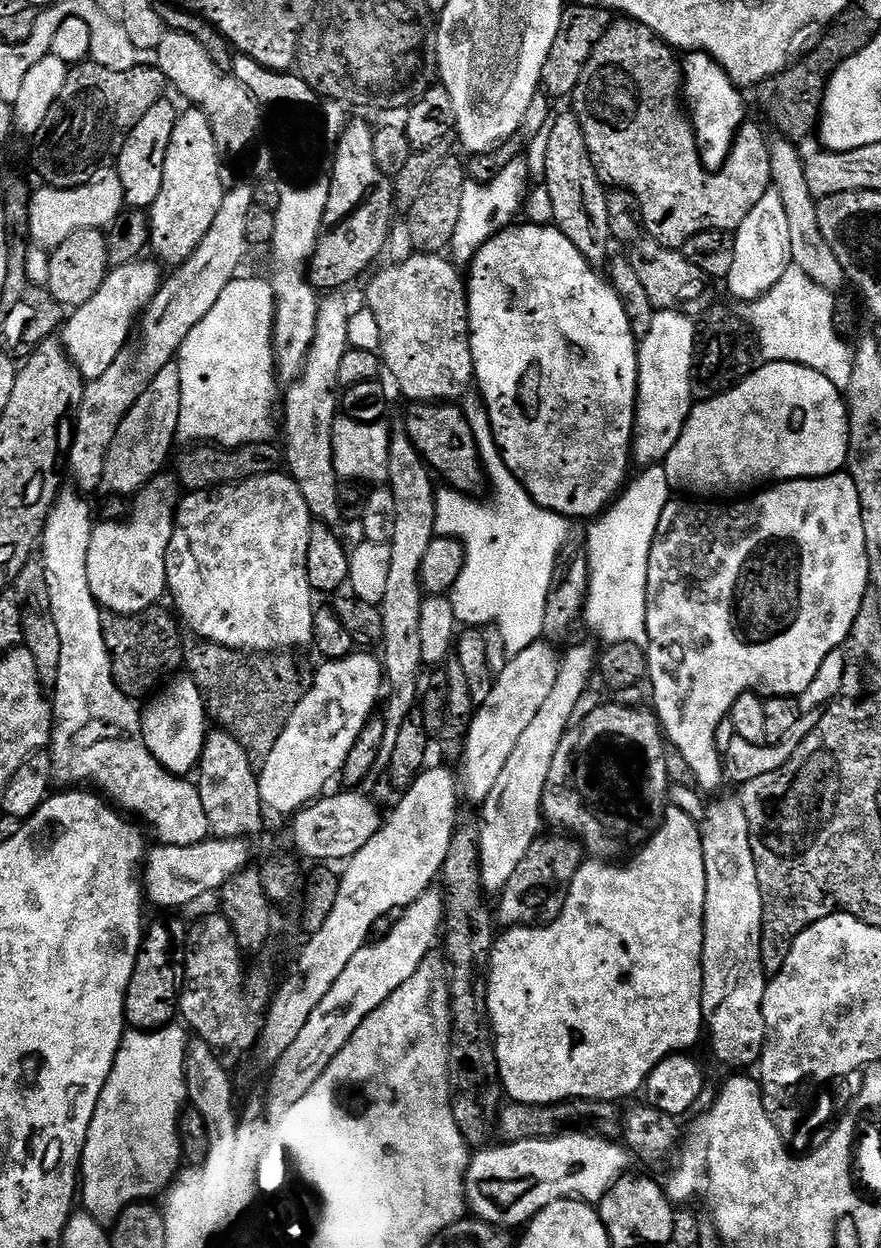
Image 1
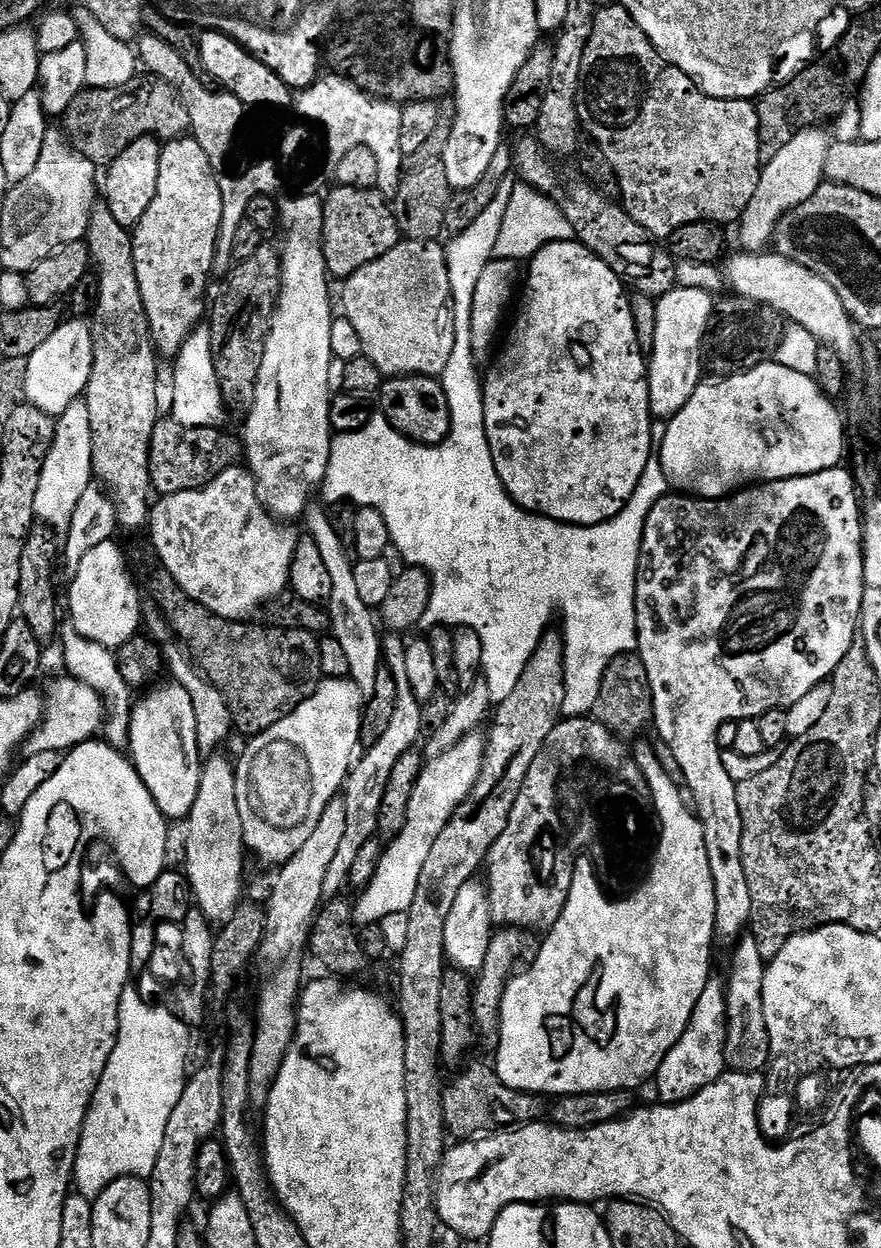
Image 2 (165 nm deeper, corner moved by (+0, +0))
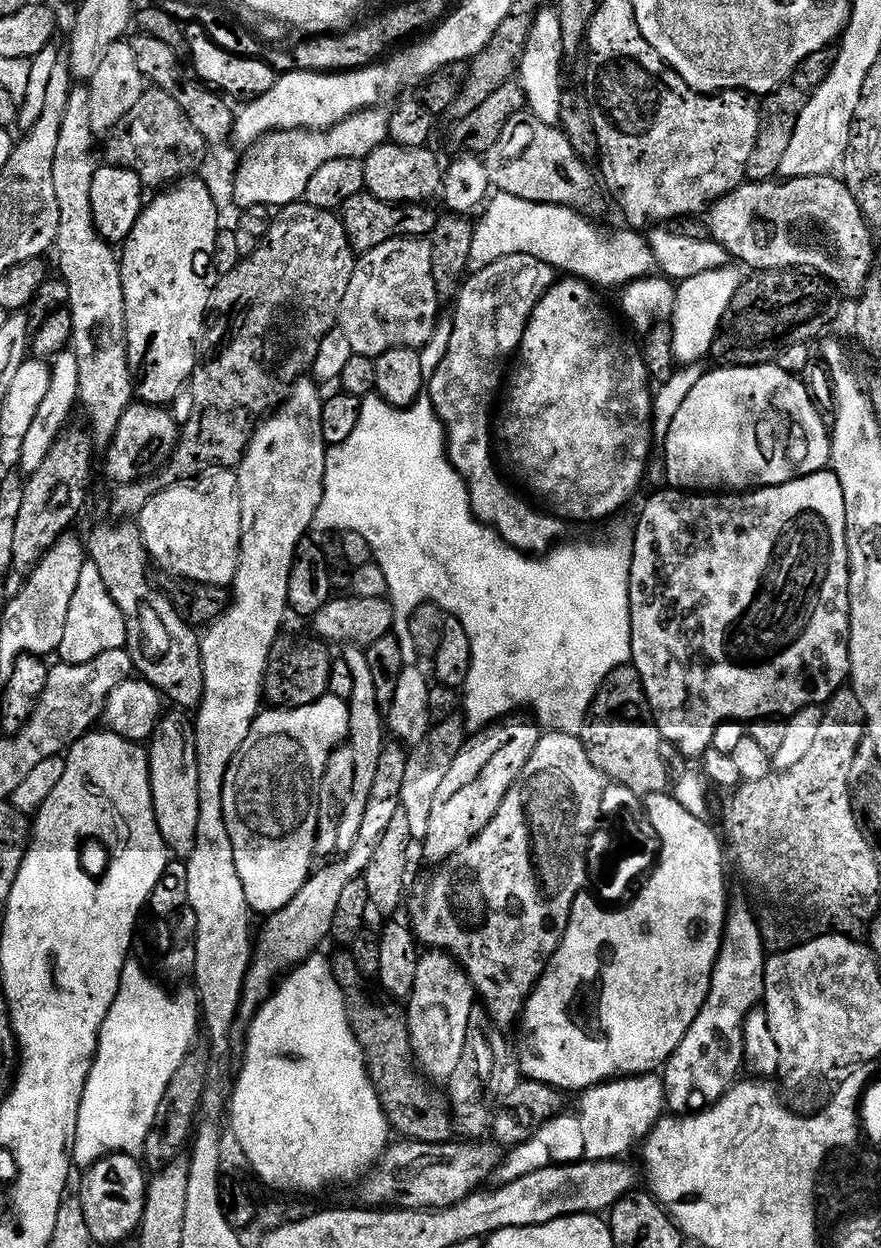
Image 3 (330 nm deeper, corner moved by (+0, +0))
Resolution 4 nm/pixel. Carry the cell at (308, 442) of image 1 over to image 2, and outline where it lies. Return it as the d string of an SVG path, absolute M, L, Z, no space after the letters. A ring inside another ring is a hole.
M323 503L309 504L302 517L307 535L314 538L322 559L326 561L326 570L330 573L330 598L326 605L330 621L330 632L343 647L350 662L349 677L356 683L364 697L374 694L374 682L378 679L378 670L382 667L382 632L376 629L377 617L373 609L362 602L354 579L354 556L345 537L339 536L328 517L329 509Z

